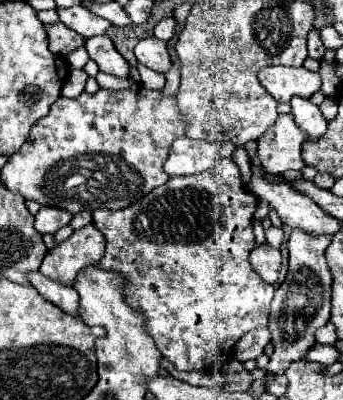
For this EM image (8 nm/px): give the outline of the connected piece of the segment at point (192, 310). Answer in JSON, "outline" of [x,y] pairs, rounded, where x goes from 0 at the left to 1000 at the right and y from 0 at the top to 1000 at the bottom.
{"outline":[[[647,395],[636,400],[636,410],[624,410],[612,425],[589,430],[589,435],[560,435],[560,440],[536,440],[536,445],[496,445],[478,465],[461,465],[455,475],[443,475],[437,485],[426,485],[420,495],[408,495],[397,510],[362,520],[362,525],[280,525],[268,535],[268,560],[303,585],[309,595],[309,630],[303,630],[303,645],[292,645],[280,660],[280,670],[292,675],[309,675],[309,680],[338,680],[350,690],[362,690],[362,750],[367,760],[379,760],[397,780],[414,780],[420,795],[426,795],[426,830],[443,840],[455,870],[466,875],[472,890],[484,890],[513,925],[531,925],[531,930],[574,928],[641,928],[647,915],[665,905],[679,888],[679,868],[717,830],[729,825],[746,825],[746,820],[764,820],[781,810],[781,790],[787,790],[787,755],[793,755],[793,740],[799,740],[799,720],[787,710],[776,710],[729,665],[723,655],[723,635],[729,625],[746,615],[741,605],[741,580],[735,580],[735,540],[741,540],[741,525],[746,525],[746,495],[729,490],[711,465],[706,465],[706,450],[700,450],[700,430],[694,430],[694,415],[682,410],[676,395]]]}

